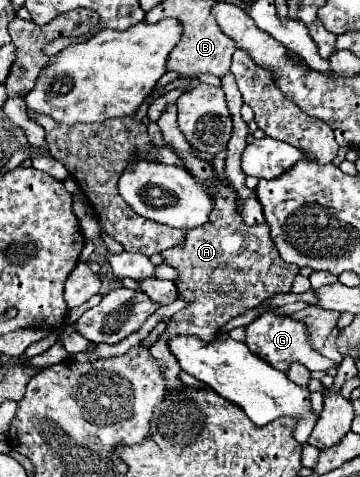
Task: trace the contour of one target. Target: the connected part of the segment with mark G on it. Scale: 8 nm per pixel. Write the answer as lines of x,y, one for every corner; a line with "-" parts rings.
267,311
245,327
245,337
247,337
245,345
257,357
265,359
271,367
275,367
283,373
287,373
293,363
301,363
309,371
327,371
329,367
335,365
331,359
323,357
317,349
313,349
313,345
309,345
309,333
307,333
305,325
301,325
301,321
293,321
293,317
289,317
289,315
279,315
275,311

